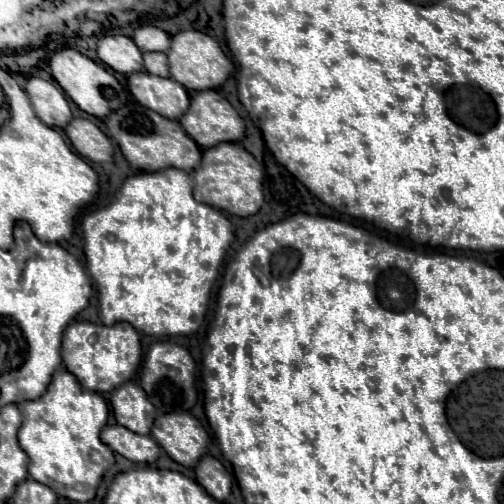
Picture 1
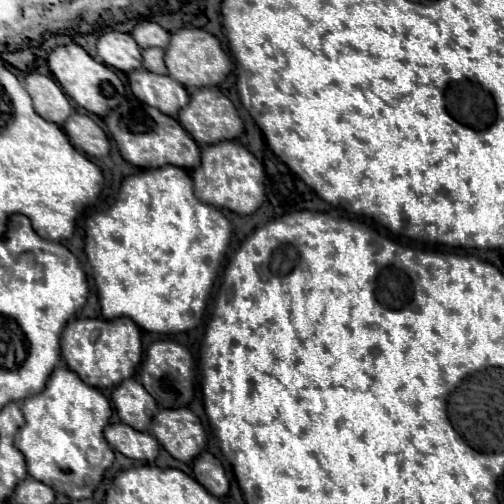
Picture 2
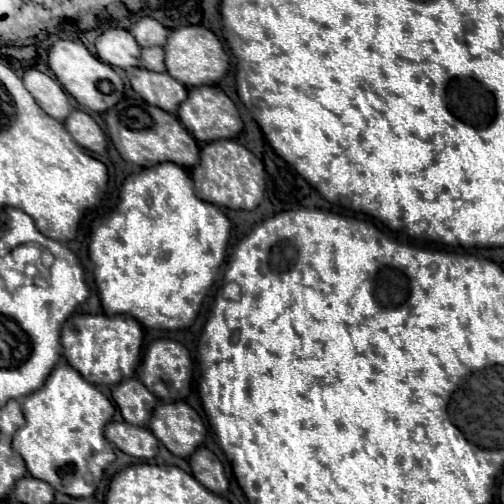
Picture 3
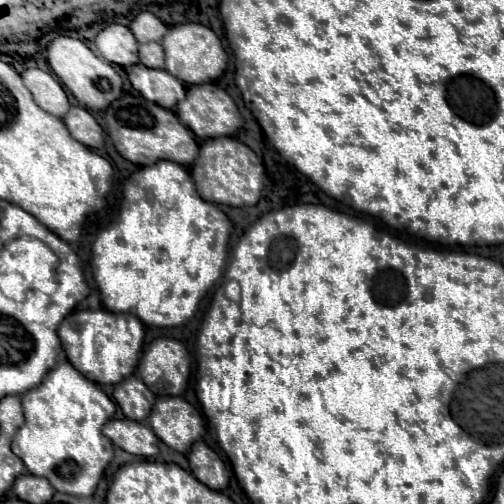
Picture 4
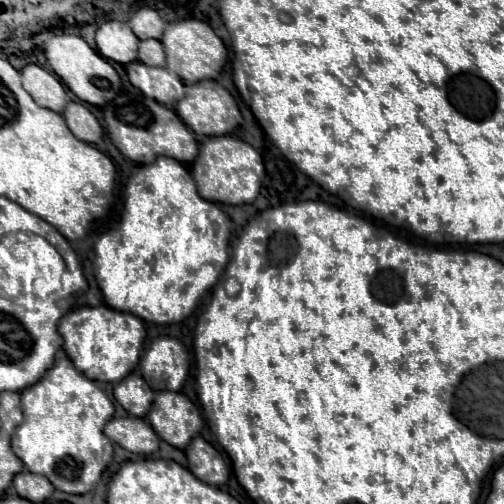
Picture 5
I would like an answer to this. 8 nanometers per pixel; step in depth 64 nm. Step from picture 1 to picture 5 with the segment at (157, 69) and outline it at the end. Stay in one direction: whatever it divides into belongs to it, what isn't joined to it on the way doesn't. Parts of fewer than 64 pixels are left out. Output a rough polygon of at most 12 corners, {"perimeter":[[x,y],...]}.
{"perimeter":[[142,40],[138,60],[146,66],[164,66],[160,40]]}

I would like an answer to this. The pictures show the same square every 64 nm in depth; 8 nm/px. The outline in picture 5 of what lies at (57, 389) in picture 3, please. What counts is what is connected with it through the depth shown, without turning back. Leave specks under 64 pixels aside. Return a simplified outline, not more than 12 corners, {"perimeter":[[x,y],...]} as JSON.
{"perimeter":[[58,360],[20,396],[14,454],[88,494],[114,452],[114,404]]}

